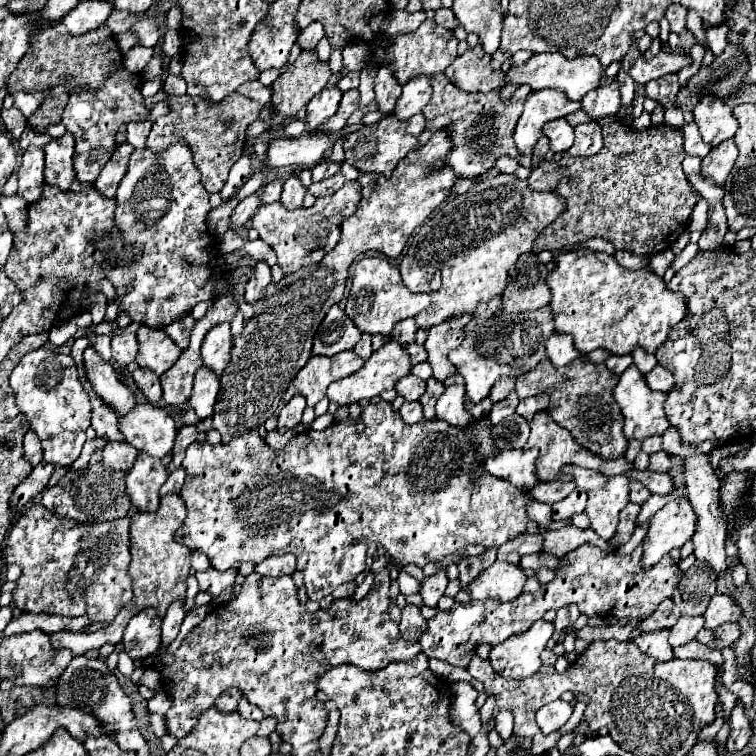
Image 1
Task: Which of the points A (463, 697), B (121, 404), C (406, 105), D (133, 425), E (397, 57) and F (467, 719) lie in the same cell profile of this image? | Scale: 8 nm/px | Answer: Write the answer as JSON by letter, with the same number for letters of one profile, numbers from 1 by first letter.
{"A":1,"B":2,"C":3,"D":4,"E":5,"F":1}

